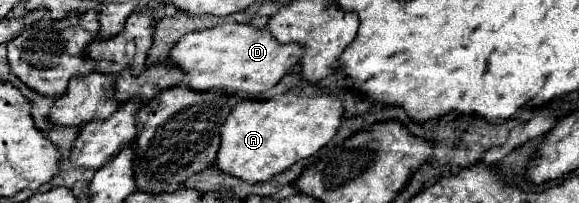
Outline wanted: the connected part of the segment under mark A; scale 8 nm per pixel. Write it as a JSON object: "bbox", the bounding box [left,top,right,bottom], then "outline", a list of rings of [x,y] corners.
{"bbox":[216,89,344,183],"outline":[[[288,89],[272,99],[242,99],[222,125],[222,141],[216,167],[248,183],[268,181],[300,159],[320,151],[338,131],[344,119],[344,101],[334,93],[302,95]]]}

